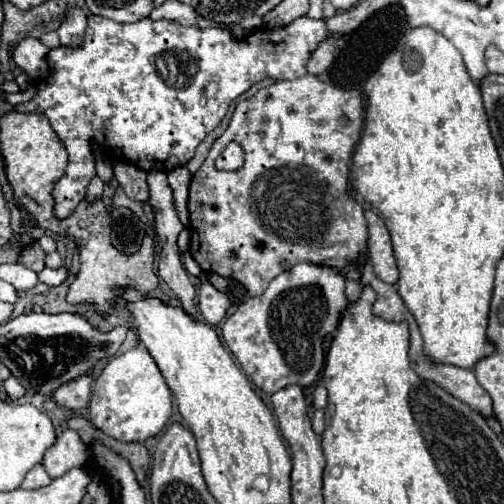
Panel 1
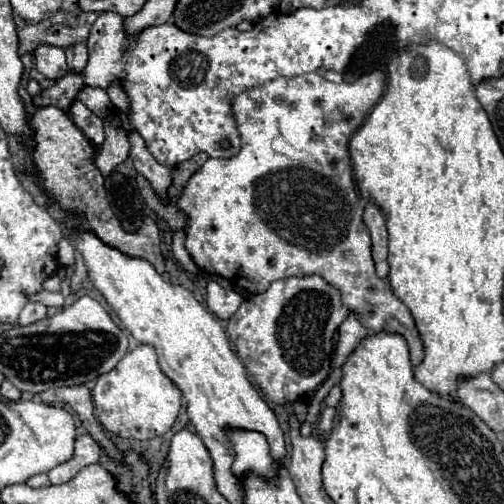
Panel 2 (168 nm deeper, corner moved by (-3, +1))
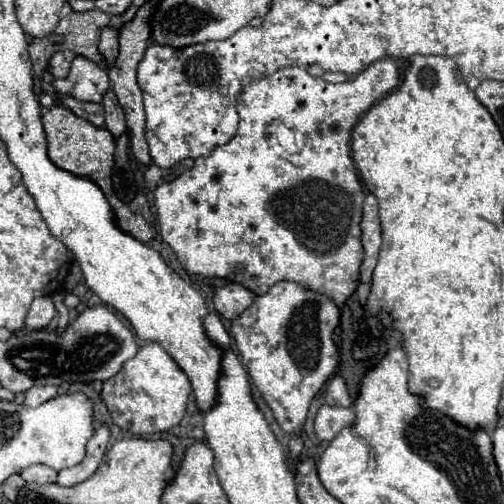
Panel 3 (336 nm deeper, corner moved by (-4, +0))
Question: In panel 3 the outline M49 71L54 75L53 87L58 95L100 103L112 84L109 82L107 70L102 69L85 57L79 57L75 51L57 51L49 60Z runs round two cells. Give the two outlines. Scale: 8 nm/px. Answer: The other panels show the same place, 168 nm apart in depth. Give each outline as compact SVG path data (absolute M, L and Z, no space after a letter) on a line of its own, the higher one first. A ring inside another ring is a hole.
M57 51L49 60L48 68L54 78L67 77L75 57L77 57L75 51Z
M79 56L72 61L69 75L55 78L53 85L58 95L94 103L103 101L103 96L112 86L107 70Z

